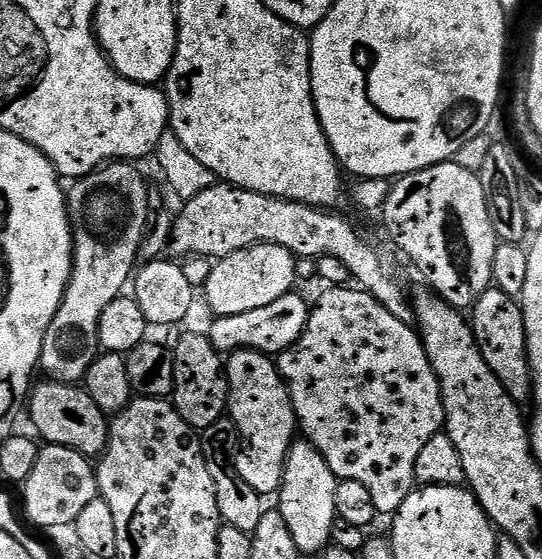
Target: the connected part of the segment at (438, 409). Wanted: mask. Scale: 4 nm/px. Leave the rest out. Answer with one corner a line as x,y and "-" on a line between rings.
329,288
326,290
326,294
318,300
317,306
315,302
310,309
309,319
301,334
301,339
283,351
276,359
277,370
285,381
285,387
289,390
293,410
297,413
300,433
320,452
323,460
327,460
327,468
331,468
331,472
339,480
359,480
359,484
363,484
363,488
367,488
367,492
371,492
371,500
375,502
378,515
392,516
403,504
403,500
407,500
409,493
415,489
415,459
419,457
423,444
427,444
427,440
431,440
431,436
442,433
445,425
445,405
441,395
441,385
436,372
433,371
433,365
429,363
425,345
421,343
420,333
406,319
396,318
391,311
383,308
383,304
379,304
379,300
375,300
360,288

